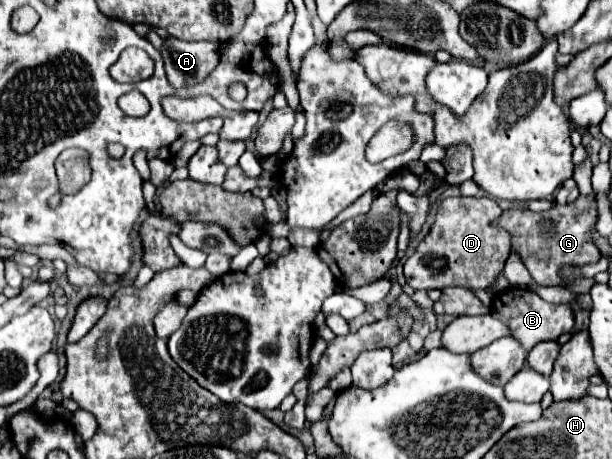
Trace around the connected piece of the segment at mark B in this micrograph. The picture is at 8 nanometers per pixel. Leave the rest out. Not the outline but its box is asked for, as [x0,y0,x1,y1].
[490,287,576,349]

